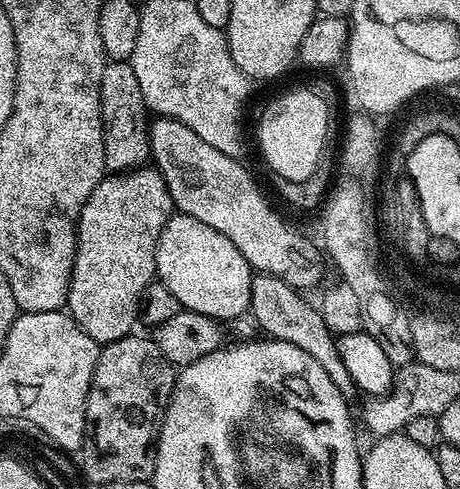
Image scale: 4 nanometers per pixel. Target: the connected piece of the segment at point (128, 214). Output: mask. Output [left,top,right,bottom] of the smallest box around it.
[67,165,174,345]

